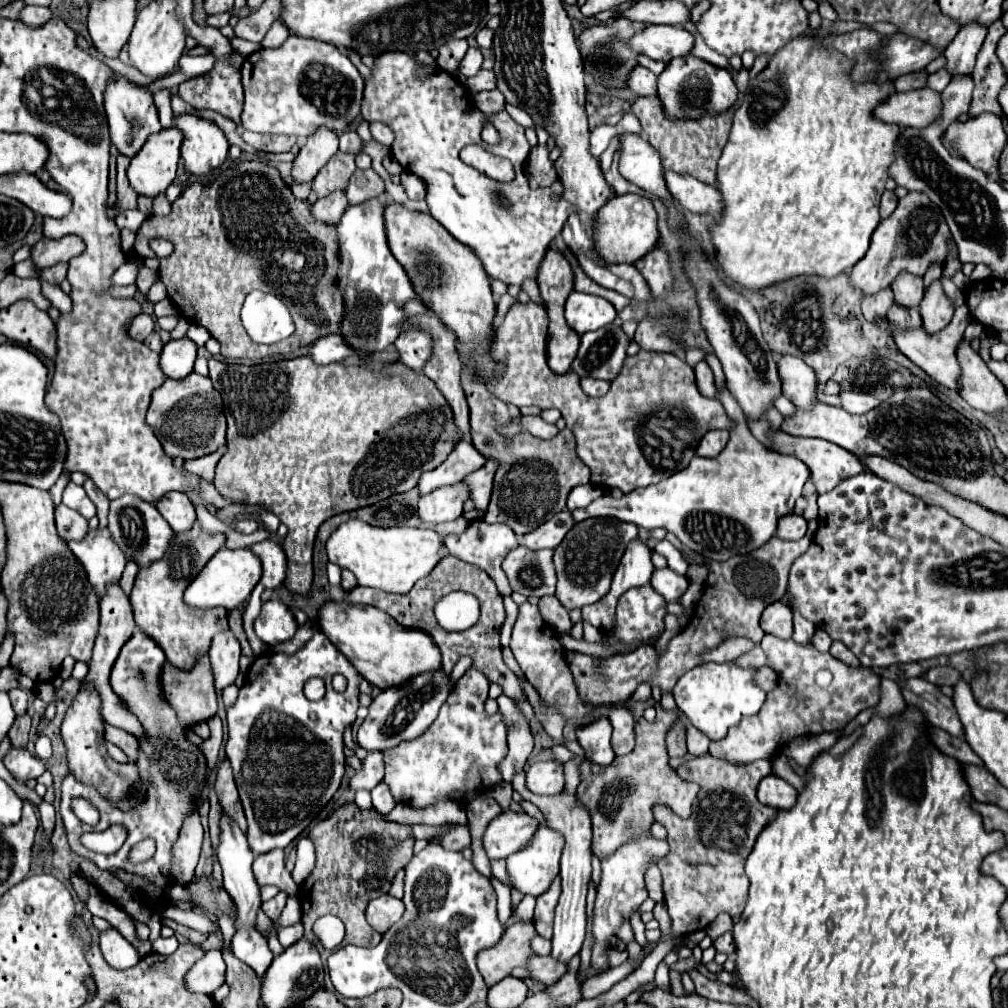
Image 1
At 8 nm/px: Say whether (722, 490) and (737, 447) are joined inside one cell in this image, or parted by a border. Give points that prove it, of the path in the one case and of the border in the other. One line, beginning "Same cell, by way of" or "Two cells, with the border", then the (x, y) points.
Same cell, by way of (726, 467)

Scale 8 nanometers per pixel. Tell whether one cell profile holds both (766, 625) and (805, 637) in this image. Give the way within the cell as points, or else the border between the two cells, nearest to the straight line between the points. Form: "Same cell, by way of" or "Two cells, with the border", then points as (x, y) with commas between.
Two cells, with the border (784, 600), (786, 604), (792, 609), (793, 612), (794, 633), (792, 638)

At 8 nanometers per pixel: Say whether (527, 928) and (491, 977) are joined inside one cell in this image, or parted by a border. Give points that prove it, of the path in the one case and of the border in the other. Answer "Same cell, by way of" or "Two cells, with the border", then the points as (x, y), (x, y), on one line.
Same cell, by way of (506, 952)

